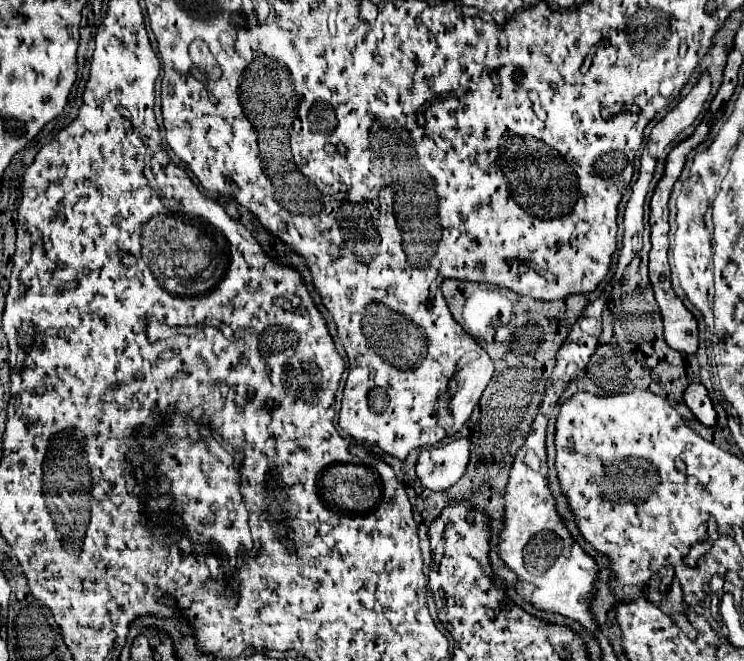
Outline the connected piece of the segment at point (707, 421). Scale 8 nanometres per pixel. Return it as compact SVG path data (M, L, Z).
M691 383L685 389L685 403L703 425L709 425L709 427L717 425L717 413L713 409L707 389L701 383Z

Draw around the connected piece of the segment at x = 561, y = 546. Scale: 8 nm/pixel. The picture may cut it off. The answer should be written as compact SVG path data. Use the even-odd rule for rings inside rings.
M549 407L545 411L539 411L539 415L535 417L531 431L525 439L525 445L517 451L513 465L511 465L511 473L509 473L509 483L505 487L505 511L503 511L503 531L499 531L499 545L497 545L497 553L499 559L517 575L517 587L515 591L529 601L531 605L535 605L537 609L543 609L547 613L559 613L567 619L575 619L579 621L587 631L597 633L597 625L593 621L593 615L589 611L589 603L583 603L583 595L587 591L593 589L593 581L599 573L599 567L595 563L595 559L591 559L589 555L585 555L585 551L569 537L569 531L565 529L561 517L555 513L555 499L549 493L547 487L547 453L545 453L545 425L547 425L547 413Z

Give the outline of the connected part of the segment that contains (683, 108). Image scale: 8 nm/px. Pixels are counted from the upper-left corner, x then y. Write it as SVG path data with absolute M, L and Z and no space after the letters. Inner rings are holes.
M703 75L691 89L687 97L683 97L675 109L671 109L651 131L649 139L675 139L681 131L691 127L697 119L697 115L703 109L703 103L707 101L707 95L711 91L711 79Z

